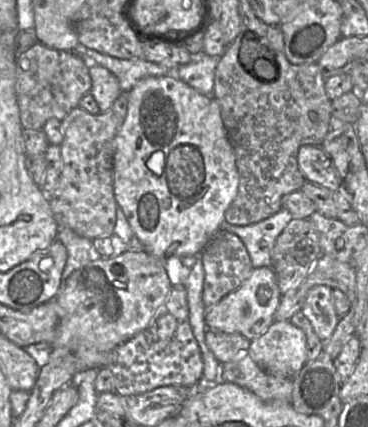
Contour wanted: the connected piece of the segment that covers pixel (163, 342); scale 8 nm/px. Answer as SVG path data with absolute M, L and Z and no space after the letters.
M177 284L172 287L162 307L162 314L157 317L150 327L113 351L113 361L110 362L107 367L115 378L115 393L124 398L144 394L163 386L177 385L193 387L201 383L203 379L204 363L200 346L194 337L189 322L187 291L183 284Z

